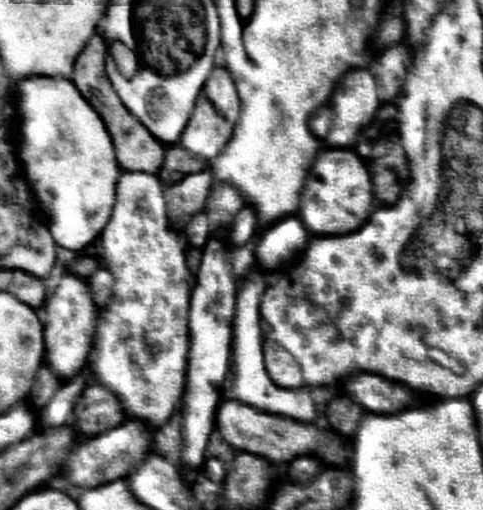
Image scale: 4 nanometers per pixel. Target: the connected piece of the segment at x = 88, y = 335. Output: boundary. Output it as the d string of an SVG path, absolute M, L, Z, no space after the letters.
M65 277L50 292L47 308L43 313L45 322L45 347L47 350L47 365L54 369L63 379L77 379L84 371L85 364L90 364L91 354L95 349L95 334L99 329L99 308L92 299L92 291L90 286L80 281L77 277Z

